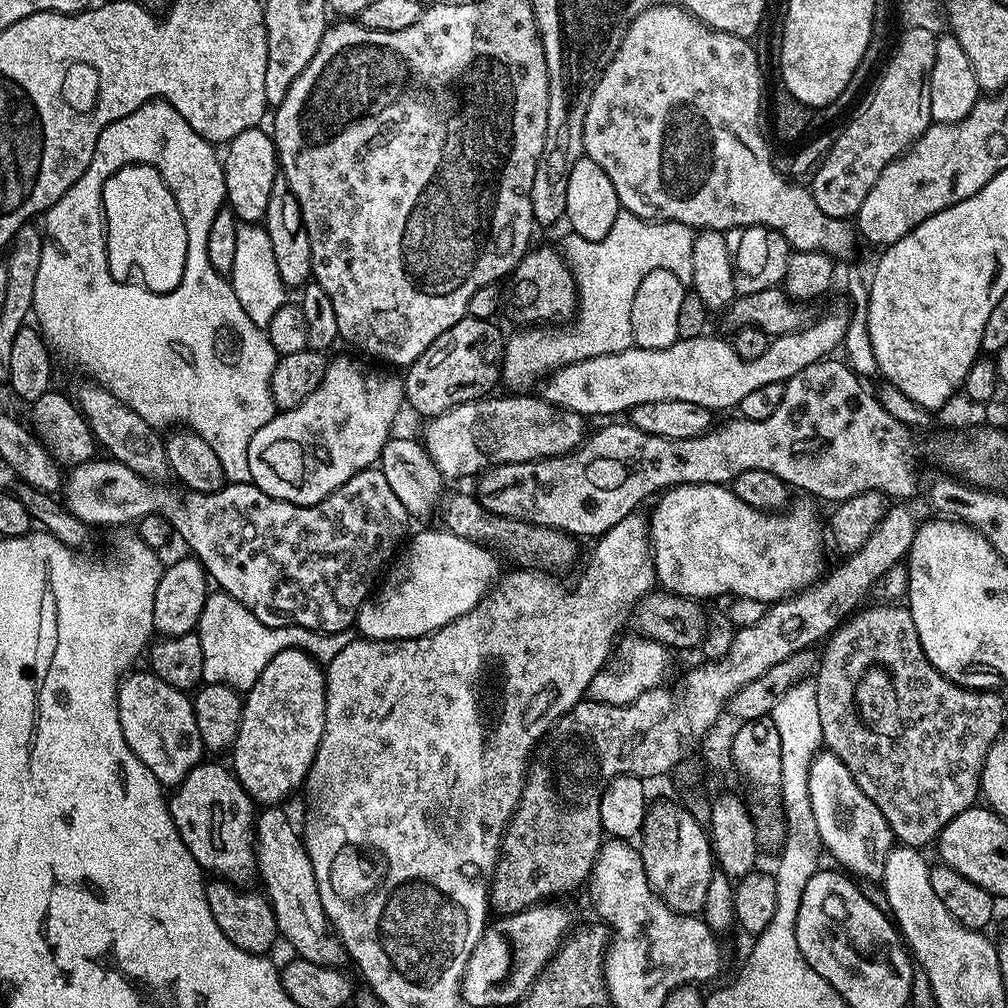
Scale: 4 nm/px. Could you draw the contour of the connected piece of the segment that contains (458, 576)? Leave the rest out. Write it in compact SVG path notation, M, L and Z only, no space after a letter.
M447 530L414 536L408 544L412 550L408 580L388 592L380 588L356 613L354 628L365 640L412 640L412 632L421 636L434 633L479 604L497 579L497 557L491 548Z

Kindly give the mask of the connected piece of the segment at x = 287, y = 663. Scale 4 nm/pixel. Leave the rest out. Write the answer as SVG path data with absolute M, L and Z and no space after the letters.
M288 648L282 650L274 659L266 666L262 679L257 683L251 691L247 693L246 699L242 704L240 714L240 733L237 734L235 742L232 743L230 755L232 755L231 771L244 789L247 790L253 801L260 806L280 806L285 802L284 799L305 783L305 777L311 770L312 763L315 760L316 751L319 748L320 740L323 737L324 730L324 707L325 707L325 669L316 665L319 664L317 657L309 655L302 648Z

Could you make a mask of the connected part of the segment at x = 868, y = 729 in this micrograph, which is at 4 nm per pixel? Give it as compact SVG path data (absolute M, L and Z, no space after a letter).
M907 607L874 608L857 622L856 628L856 637L849 642L844 656L840 652L834 653L825 664L823 661L818 672L824 742L834 755L842 758L842 762L846 762L846 766L851 770L854 782L858 782L858 786L864 791L866 798L870 798L870 802L874 802L874 806L878 806L878 810L882 810L886 822L892 828L893 837L901 845L920 850L925 847L923 844L928 844L931 840L933 843L939 837L940 831L954 818L958 818L958 814L962 814L967 808L971 808L977 803L978 797L981 795L980 776L984 772L984 763L988 757L988 752L1005 731L1004 700L999 696L1001 694L999 691L964 688L953 680L945 678L926 658L926 654L920 645L914 618Z

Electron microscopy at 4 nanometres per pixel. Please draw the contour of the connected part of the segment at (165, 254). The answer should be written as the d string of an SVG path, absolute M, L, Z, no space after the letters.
M127 164L104 180L102 211L108 233L108 269L117 278L144 276L143 287L149 292L172 292L180 285L188 257L188 231L178 210L174 194L166 186L157 168L149 164Z

